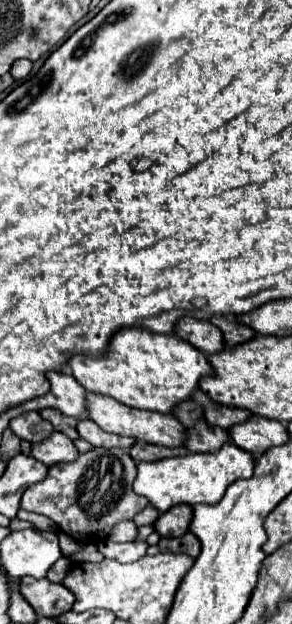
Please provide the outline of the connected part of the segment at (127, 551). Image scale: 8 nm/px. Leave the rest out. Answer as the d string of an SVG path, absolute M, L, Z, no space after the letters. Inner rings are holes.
M108 539L100 543L100 551L106 558L115 559L120 563L134 562L147 553L148 544L144 542L132 543L115 543L110 542ZM108 545L108 547L106 547ZM112 549L112 551L110 551Z

